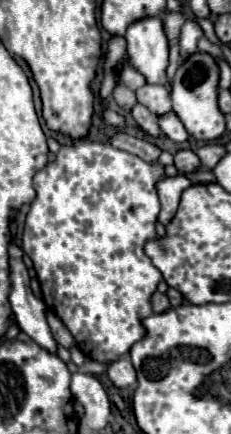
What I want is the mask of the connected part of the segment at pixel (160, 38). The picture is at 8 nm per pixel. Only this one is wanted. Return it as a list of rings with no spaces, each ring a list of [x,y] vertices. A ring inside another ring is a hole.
[[[146,17],[128,27],[126,53],[130,65],[144,75],[148,85],[166,85],[168,39],[160,17]]]

